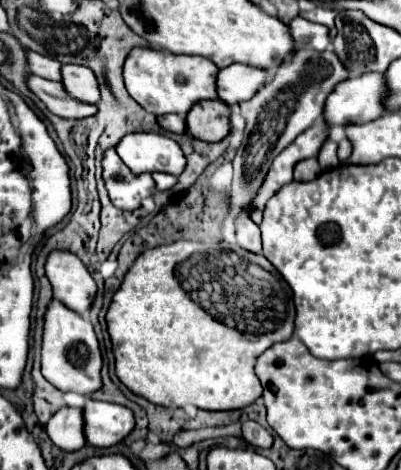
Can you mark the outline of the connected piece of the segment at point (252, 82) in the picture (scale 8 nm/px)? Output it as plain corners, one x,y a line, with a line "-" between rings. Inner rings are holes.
242,63
224,67
218,71
218,79
216,79
218,99
224,101
226,105
248,101
260,89
264,79
266,79
266,71
260,71
256,67
248,67

